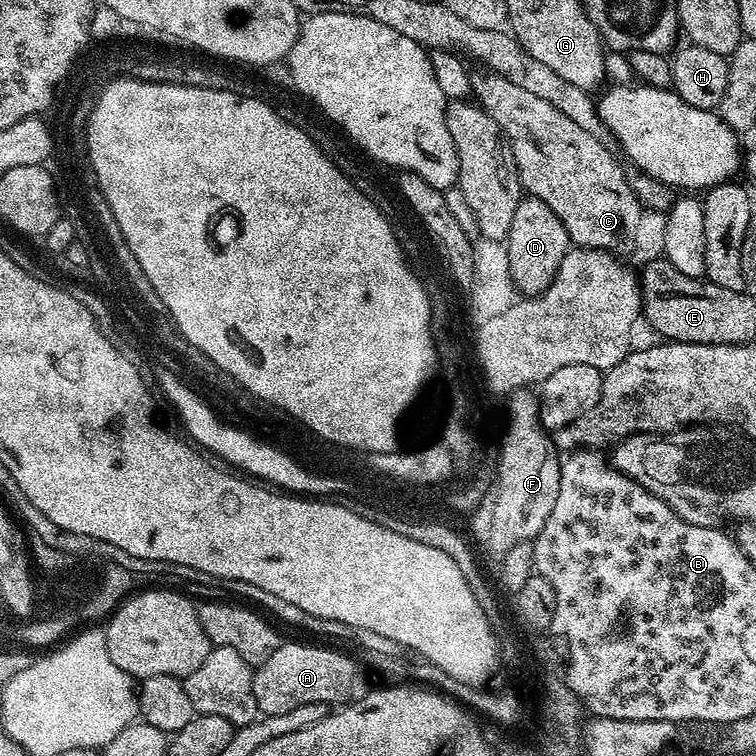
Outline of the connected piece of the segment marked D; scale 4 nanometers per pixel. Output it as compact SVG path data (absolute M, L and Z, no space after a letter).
M525 195L518 202L518 210L514 210L514 222L510 222L506 247L509 270L516 290L531 298L545 292L550 286L562 258L569 250L570 241L566 226L562 226L558 214L554 214L546 202Z

